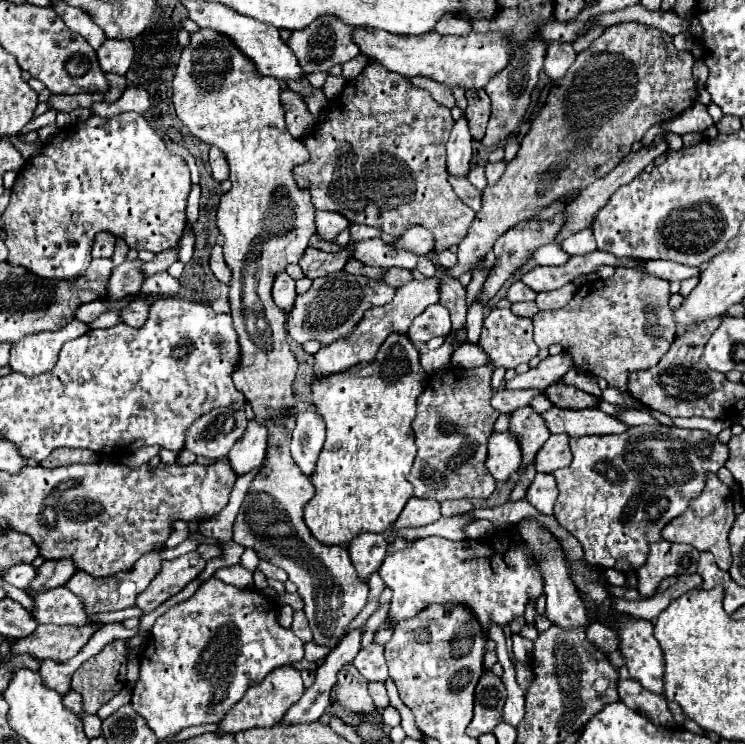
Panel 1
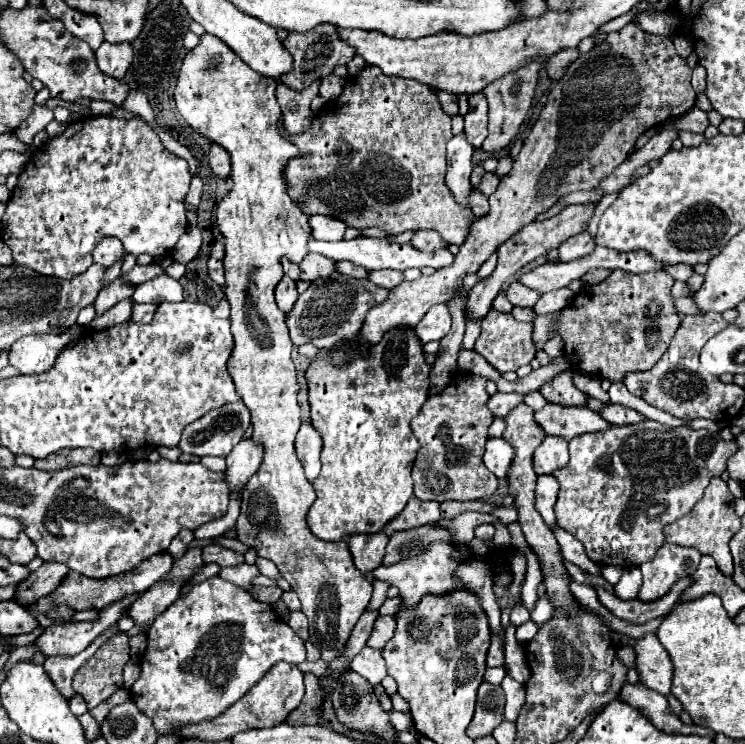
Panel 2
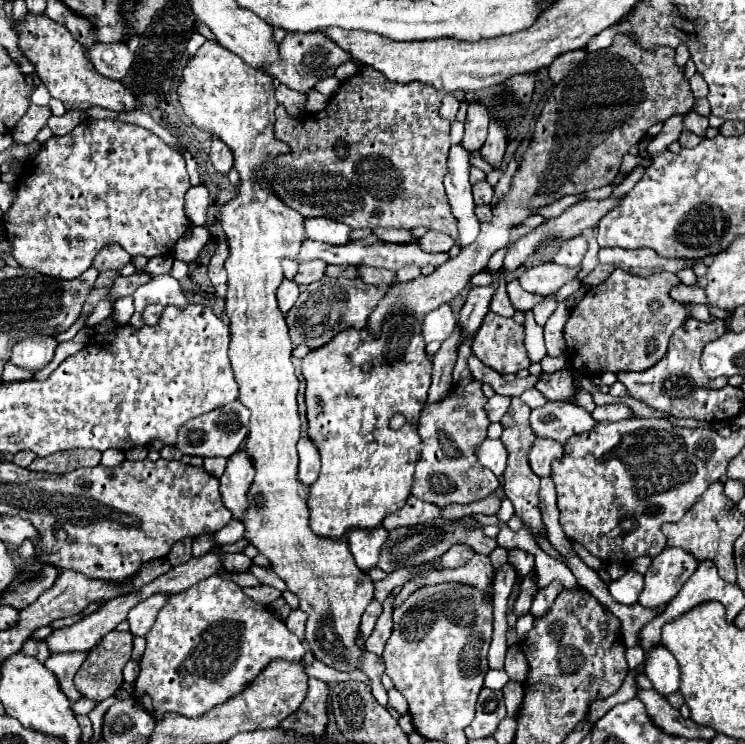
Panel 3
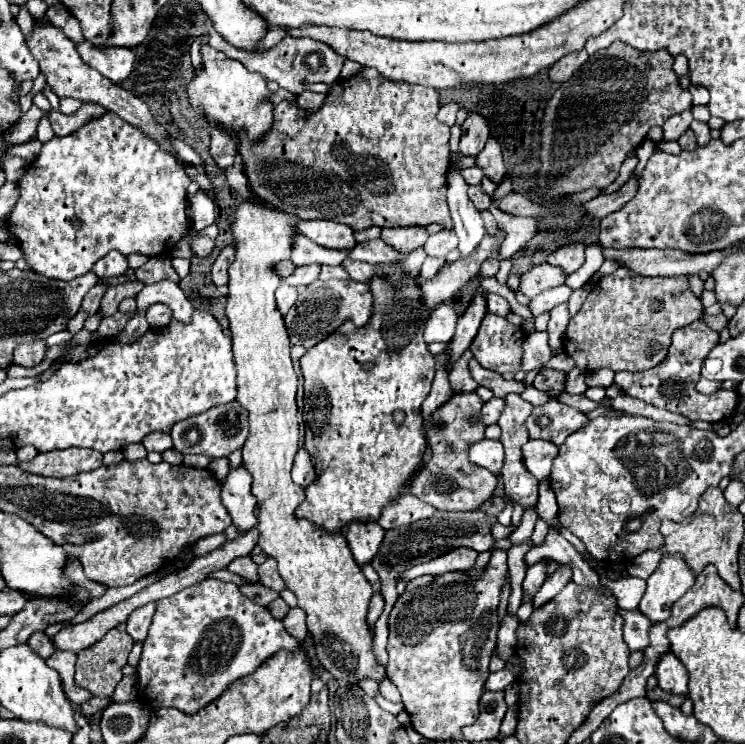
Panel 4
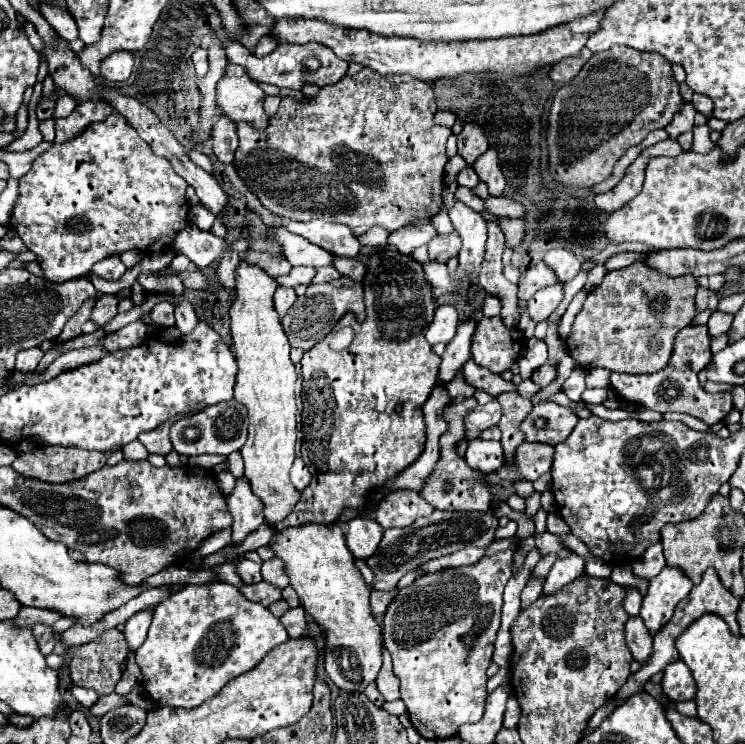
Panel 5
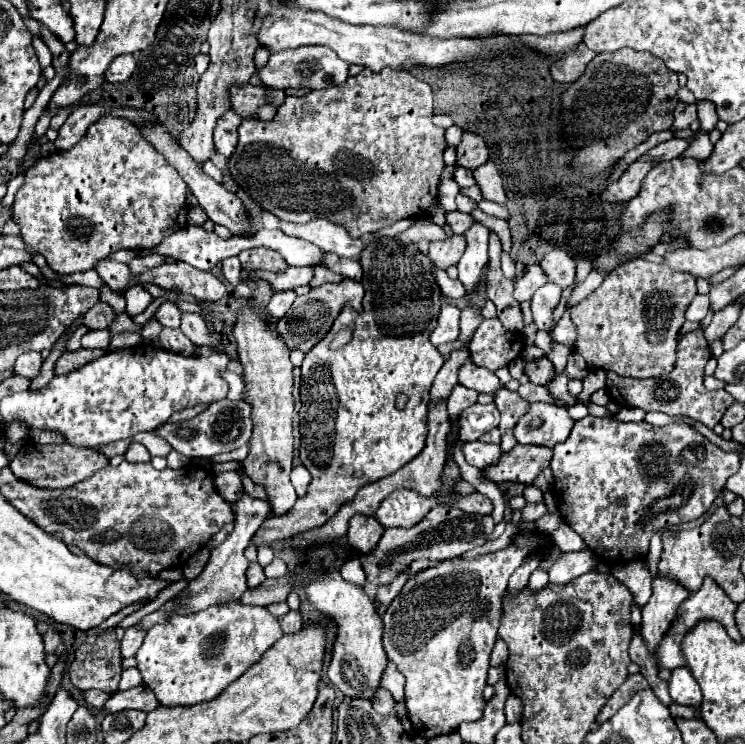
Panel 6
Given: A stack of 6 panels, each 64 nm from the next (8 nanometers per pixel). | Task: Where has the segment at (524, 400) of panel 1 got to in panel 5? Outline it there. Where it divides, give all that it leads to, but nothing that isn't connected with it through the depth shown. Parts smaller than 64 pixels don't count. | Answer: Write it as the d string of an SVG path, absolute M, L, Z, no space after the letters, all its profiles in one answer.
M490 400L484 406L476 406L472 408L472 412L468 412L468 416L464 416L464 424L466 424L466 440L474 440L478 438L486 428L492 428L500 422L500 404L498 400Z

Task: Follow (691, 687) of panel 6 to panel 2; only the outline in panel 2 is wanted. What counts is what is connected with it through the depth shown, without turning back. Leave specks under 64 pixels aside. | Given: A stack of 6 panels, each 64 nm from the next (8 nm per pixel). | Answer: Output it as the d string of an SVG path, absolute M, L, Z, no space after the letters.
M648 634L642 640L634 640L634 650L638 654L636 670L644 686L668 696L672 686L672 660L664 646L654 634Z

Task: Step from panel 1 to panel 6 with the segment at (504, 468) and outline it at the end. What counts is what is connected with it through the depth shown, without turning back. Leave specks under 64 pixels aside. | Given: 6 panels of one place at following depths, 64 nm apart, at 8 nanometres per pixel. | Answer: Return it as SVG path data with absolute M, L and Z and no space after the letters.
M480 440L466 442L462 446L462 452L464 452L466 462L476 466L476 468L480 468L480 470L490 466L490 464L494 464L500 458L500 454L502 454L500 446L496 446L496 444L484 444Z

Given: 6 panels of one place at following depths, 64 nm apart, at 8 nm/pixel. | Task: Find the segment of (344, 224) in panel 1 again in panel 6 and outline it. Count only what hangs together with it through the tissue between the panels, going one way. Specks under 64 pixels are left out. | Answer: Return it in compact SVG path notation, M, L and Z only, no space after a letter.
M316 218L306 224L294 224L294 222L280 222L280 230L286 236L296 236L306 242L316 244L324 252L332 252L346 258L356 258L360 250L364 248L362 240L354 240L348 236L348 232L342 226L332 224L330 220Z

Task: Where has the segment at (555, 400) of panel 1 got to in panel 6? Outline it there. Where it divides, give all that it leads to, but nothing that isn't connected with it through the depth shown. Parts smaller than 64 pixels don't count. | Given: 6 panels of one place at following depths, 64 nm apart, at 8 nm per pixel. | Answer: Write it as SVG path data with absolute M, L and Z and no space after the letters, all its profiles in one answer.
M542 358L542 360L538 360L538 362L530 360L530 362L526 362L526 366L524 366L524 374L528 376L530 382L546 386L546 384L552 380L552 376L554 376L554 366L552 366L552 362L550 362L548 358Z

